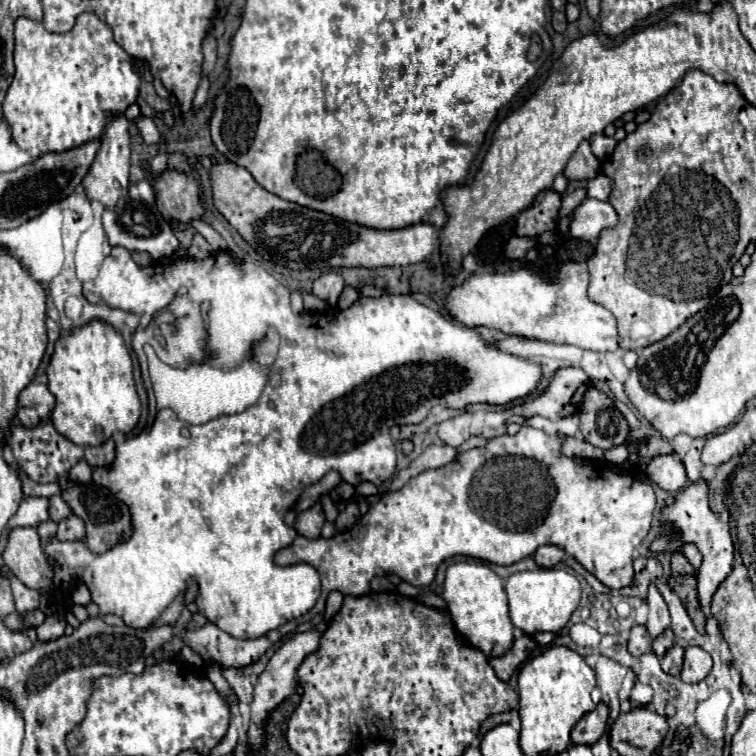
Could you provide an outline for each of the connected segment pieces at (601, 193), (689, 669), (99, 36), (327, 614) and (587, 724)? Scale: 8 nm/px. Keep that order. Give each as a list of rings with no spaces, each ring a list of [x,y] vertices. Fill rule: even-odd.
[[[602,173],[588,183],[588,197],[606,201],[608,195],[610,195],[610,191],[612,191],[612,181],[606,175],[602,175]]]
[[[686,647],[684,667],[680,675],[684,683],[702,681],[710,669],[712,669],[712,657],[702,647]]]
[[[82,13],[72,31],[62,35],[46,31],[40,21],[18,17],[14,65],[16,73],[4,99],[4,117],[14,143],[28,151],[32,159],[50,151],[68,151],[84,145],[86,141],[98,139],[104,127],[112,121],[112,115],[122,115],[138,97],[140,79],[132,69],[130,55],[114,41],[110,27],[94,13]]]
[[[332,591],[326,599],[326,609],[324,609],[324,621],[328,623],[336,613],[338,609],[342,607],[342,601],[344,601],[344,595],[340,591]]]
[[[598,703],[598,707],[594,711],[590,711],[588,715],[584,715],[572,729],[572,743],[582,743],[582,745],[596,743],[606,729],[608,713],[610,713],[608,705]]]

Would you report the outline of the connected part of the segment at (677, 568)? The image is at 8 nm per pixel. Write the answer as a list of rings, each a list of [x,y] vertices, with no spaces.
[[[674,553],[672,555],[672,573],[678,573],[678,575],[694,575],[696,577],[696,569],[688,563],[688,559],[682,553]]]

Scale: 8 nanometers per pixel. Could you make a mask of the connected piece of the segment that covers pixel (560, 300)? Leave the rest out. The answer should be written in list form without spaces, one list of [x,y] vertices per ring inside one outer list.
[[[574,261],[560,265],[556,275],[548,275],[548,279],[528,267],[518,267],[506,273],[480,271],[466,279],[460,287],[454,287],[448,293],[444,307],[466,327],[484,325],[534,341],[578,345],[590,351],[616,351],[620,347],[616,317],[602,305],[590,301],[586,287],[586,263]]]

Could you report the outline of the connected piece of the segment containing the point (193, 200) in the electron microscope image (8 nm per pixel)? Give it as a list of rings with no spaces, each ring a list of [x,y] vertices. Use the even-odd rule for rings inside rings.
[[[166,171],[156,179],[154,189],[156,205],[166,219],[190,221],[202,215],[202,207],[198,203],[200,183],[196,183],[190,175]]]

